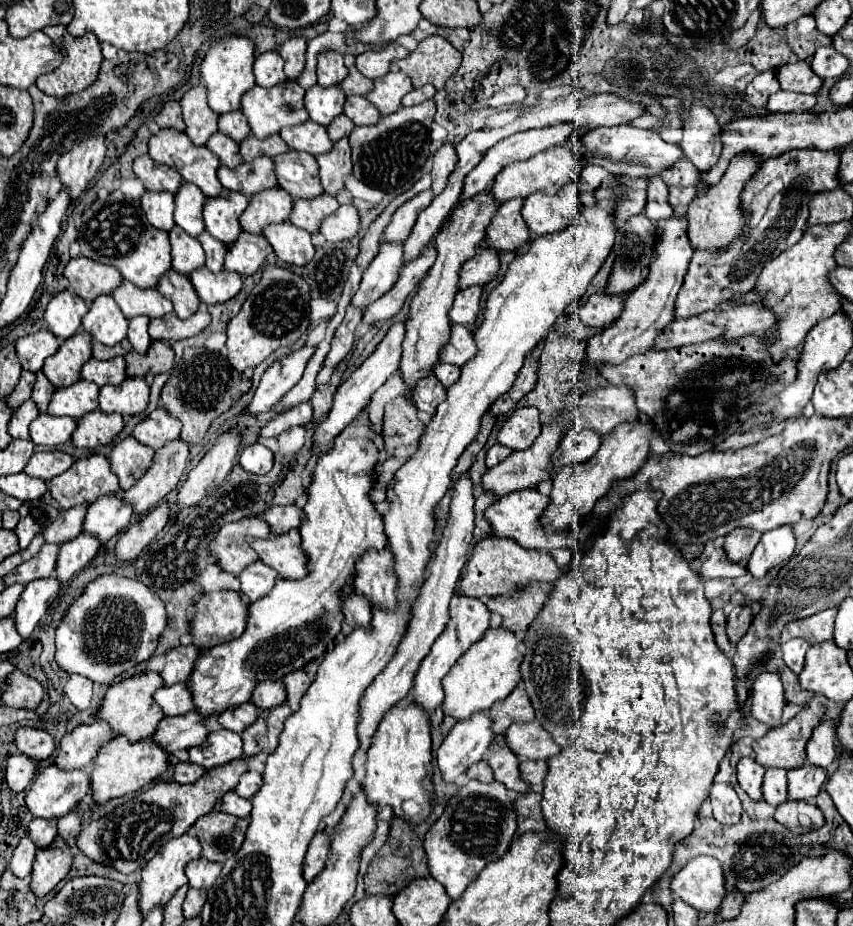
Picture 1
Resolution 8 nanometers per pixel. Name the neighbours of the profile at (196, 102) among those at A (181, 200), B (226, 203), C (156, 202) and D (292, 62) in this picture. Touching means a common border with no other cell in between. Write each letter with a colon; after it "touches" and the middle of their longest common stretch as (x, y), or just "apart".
A: apart
B: apart
C: apart
D: apart

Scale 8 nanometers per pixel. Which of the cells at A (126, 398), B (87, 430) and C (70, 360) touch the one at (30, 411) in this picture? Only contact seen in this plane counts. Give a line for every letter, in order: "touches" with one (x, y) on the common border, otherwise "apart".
A: apart
B: apart
C: apart

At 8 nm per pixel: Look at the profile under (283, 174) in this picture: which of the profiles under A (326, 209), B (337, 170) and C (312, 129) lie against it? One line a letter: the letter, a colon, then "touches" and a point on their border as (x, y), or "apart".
A: touches (309, 198)
B: touches (318, 173)
C: touches (303, 151)

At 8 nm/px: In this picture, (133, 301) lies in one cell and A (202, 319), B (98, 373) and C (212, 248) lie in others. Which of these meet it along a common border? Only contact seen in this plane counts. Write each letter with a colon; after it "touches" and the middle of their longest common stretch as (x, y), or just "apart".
A: touches (161, 317)
B: apart
C: apart

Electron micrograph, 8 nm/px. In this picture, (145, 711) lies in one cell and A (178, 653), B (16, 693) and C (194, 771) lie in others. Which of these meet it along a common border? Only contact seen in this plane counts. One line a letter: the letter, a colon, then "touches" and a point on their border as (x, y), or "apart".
A: touches (162, 679)
B: apart
C: apart

